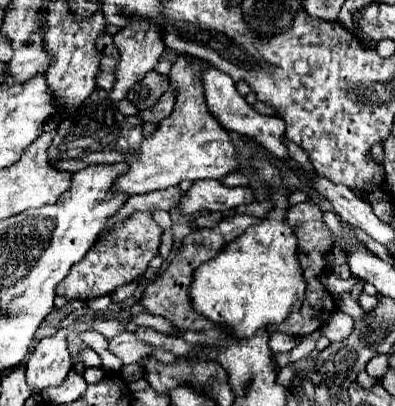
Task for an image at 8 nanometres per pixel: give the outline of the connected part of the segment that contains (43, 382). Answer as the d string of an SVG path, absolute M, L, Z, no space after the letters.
M59 330L57 334L39 340L33 354L29 356L25 366L27 384L37 390L59 386L71 368L73 356L67 350L67 332Z

